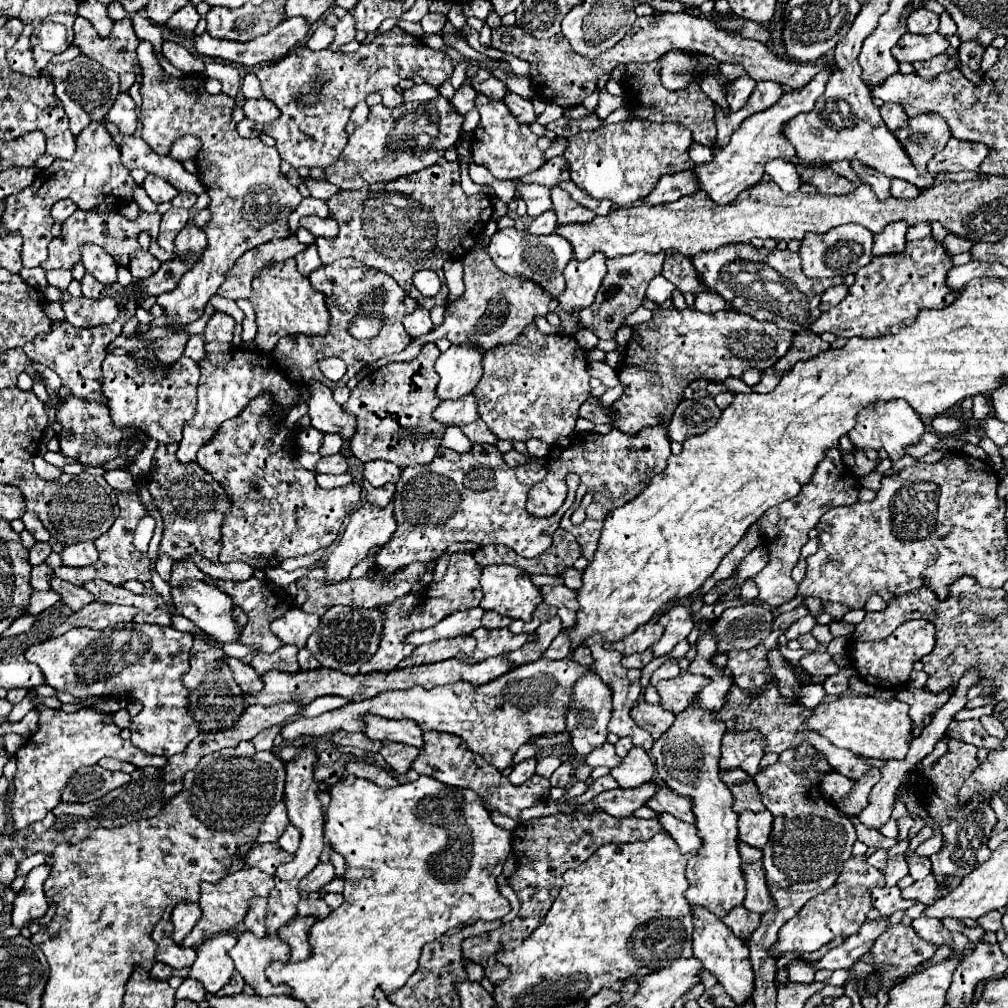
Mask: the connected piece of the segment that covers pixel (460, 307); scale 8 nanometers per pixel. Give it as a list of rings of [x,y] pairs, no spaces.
[[[476,248],[464,256],[464,284],[466,292],[462,298],[446,306],[444,320],[440,326],[436,326],[426,336],[412,339],[409,346],[400,353],[386,356],[374,362],[369,368],[364,367],[347,382],[347,387],[352,390],[370,371],[378,370],[390,362],[409,362],[414,360],[422,346],[428,342],[435,342],[439,338],[450,340],[454,346],[460,344],[478,344],[480,352],[486,354],[486,350],[494,350],[500,344],[512,342],[536,316],[546,316],[550,312],[552,298],[534,282],[524,278],[512,278],[504,274],[498,266],[492,262],[482,262],[482,250]]]

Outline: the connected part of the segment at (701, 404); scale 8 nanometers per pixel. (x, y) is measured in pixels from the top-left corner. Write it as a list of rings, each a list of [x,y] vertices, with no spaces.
[[[712,398],[698,400],[682,400],[672,414],[668,424],[668,438],[674,442],[684,442],[696,434],[704,434],[710,430],[720,418],[720,408]]]

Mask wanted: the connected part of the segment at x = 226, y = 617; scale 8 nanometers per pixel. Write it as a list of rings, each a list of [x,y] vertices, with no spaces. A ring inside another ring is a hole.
[[[188,580],[188,582],[184,582],[182,588],[172,588],[172,598],[174,598],[176,612],[182,614],[182,616],[186,616],[188,620],[192,620],[200,630],[204,630],[208,636],[216,638],[216,642],[236,644],[240,640],[242,628],[238,626],[236,618],[232,616],[232,612],[234,612],[232,600],[228,598],[228,594],[224,594],[222,590],[218,590],[214,584]]]

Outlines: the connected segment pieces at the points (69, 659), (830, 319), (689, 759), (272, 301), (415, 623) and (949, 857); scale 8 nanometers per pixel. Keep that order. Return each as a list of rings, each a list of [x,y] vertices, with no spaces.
[[[124,624],[112,626],[108,630],[92,630],[92,628],[72,628],[58,638],[44,640],[26,650],[26,660],[40,666],[46,684],[56,688],[58,692],[70,692],[76,698],[86,696],[114,696],[114,698],[136,698],[144,704],[142,712],[132,720],[132,744],[148,754],[158,756],[174,756],[184,752],[188,742],[192,742],[200,730],[196,720],[188,712],[186,704],[186,688],[182,686],[182,674],[190,668],[188,656],[192,648],[192,634],[178,632],[172,626],[160,624]]]
[[[932,236],[918,242],[906,242],[904,252],[874,258],[868,266],[856,272],[856,282],[850,286],[848,296],[832,306],[832,310],[822,312],[822,316],[812,322],[812,330],[816,334],[834,332],[840,338],[880,338],[896,332],[902,326],[908,326],[908,322],[914,322],[922,308],[950,306],[958,296],[958,292],[952,292],[946,286],[946,272],[950,268],[950,256],[940,242],[932,240]]]
[[[704,622],[700,626],[700,636],[696,642],[698,656],[694,662],[690,662],[688,672],[692,674],[704,674],[712,682],[704,686],[698,694],[698,700],[684,712],[680,712],[674,720],[674,724],[668,728],[666,734],[662,734],[650,754],[656,760],[656,770],[658,776],[664,780],[668,788],[682,796],[690,796],[694,800],[692,812],[696,814],[696,828],[698,836],[704,840],[704,846],[698,850],[694,858],[688,860],[688,870],[686,878],[690,888],[686,890],[686,898],[690,904],[704,906],[718,918],[724,918],[728,910],[744,902],[746,896],[746,882],[744,874],[740,870],[740,854],[738,854],[738,814],[732,812],[732,794],[726,788],[726,784],[720,780],[720,740],[724,736],[724,722],[718,722],[712,718],[712,710],[722,708],[726,692],[732,686],[732,678],[722,674],[718,666],[710,662],[716,650],[716,640],[710,636],[708,630],[710,622]]]
[[[288,258],[282,264],[264,268],[252,280],[252,296],[250,302],[256,312],[256,344],[260,350],[272,350],[282,336],[290,334],[308,334],[322,336],[328,332],[330,314],[326,306],[324,294],[312,288],[310,280],[296,270],[296,260]]]
[[[458,552],[450,556],[450,564],[446,570],[446,576],[432,586],[424,586],[418,592],[406,594],[404,598],[398,598],[396,602],[380,608],[386,614],[384,620],[384,630],[382,630],[382,642],[378,652],[364,664],[364,674],[368,672],[390,672],[394,670],[404,658],[408,658],[414,650],[414,646],[404,644],[404,636],[410,634],[414,628],[428,628],[434,626],[436,622],[440,622],[442,618],[446,618],[448,614],[456,612],[456,610],[470,610],[472,606],[478,606],[482,600],[482,588],[480,588],[480,572],[482,568],[474,562],[470,552]]]
[[[948,740],[948,754],[944,754],[940,760],[934,762],[934,766],[930,768],[918,768],[918,786],[920,790],[916,792],[920,804],[926,808],[926,812],[930,814],[930,818],[938,824],[938,830],[942,832],[942,848],[930,856],[932,860],[932,872],[936,874],[938,880],[942,880],[944,874],[954,874],[954,876],[968,876],[976,866],[980,866],[982,862],[986,862],[992,854],[992,850],[988,848],[988,838],[992,834],[992,828],[996,826],[996,814],[994,810],[990,808],[988,802],[984,802],[984,798],[972,798],[972,802],[960,806],[958,802],[958,790],[960,786],[968,780],[968,774],[972,774],[972,770],[976,770],[976,766],[980,766],[976,754],[978,754],[978,748],[972,746],[972,744],[966,744],[962,740]]]

